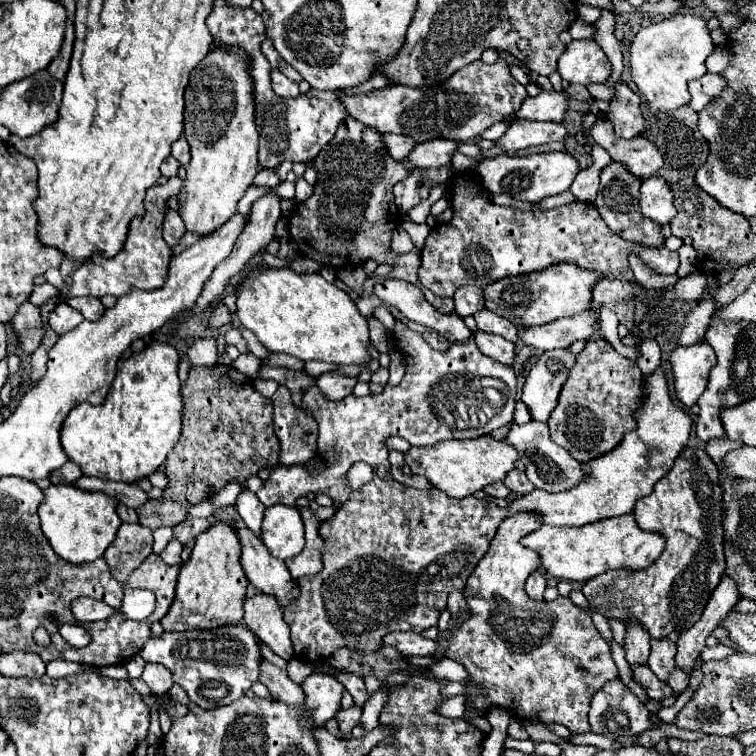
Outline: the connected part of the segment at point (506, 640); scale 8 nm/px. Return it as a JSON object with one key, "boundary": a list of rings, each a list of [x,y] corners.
{"boundary":[[[516,513],[502,521],[500,531],[492,539],[488,553],[480,559],[480,563],[466,581],[464,595],[468,605],[468,619],[464,619],[464,623],[460,623],[452,631],[444,657],[458,661],[468,671],[466,707],[474,709],[480,717],[486,717],[492,707],[502,707],[512,713],[516,709],[516,717],[520,721],[542,721],[544,725],[560,723],[572,733],[586,733],[590,731],[590,701],[594,693],[604,687],[604,683],[618,679],[618,669],[614,665],[610,645],[600,637],[588,611],[574,605],[570,597],[558,597],[548,603],[530,599],[526,595],[526,578],[537,570],[541,563],[538,554],[520,545],[520,539],[536,531],[538,527],[540,517],[536,517],[536,513]]]}

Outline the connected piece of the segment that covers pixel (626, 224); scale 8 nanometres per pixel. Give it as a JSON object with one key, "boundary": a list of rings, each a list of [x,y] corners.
{"boundary":[[[612,163],[604,167],[600,173],[600,189],[598,189],[598,197],[594,205],[616,235],[628,241],[644,241],[646,245],[664,245],[660,225],[652,225],[652,221],[644,221],[644,217],[640,217],[640,207],[638,207],[640,191],[638,189],[640,189],[640,179],[632,177],[624,169],[624,165]]]}

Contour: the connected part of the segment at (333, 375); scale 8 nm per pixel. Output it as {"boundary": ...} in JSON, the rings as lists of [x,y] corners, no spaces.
{"boundary":[[[326,371],[316,379],[316,385],[330,401],[340,401],[342,397],[350,395],[356,383],[358,383],[358,377],[348,377],[340,371]]]}

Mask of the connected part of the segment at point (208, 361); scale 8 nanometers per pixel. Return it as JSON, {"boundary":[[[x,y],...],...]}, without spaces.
{"boundary":[[[214,337],[198,339],[186,351],[192,367],[212,367],[216,363],[216,341]]]}

